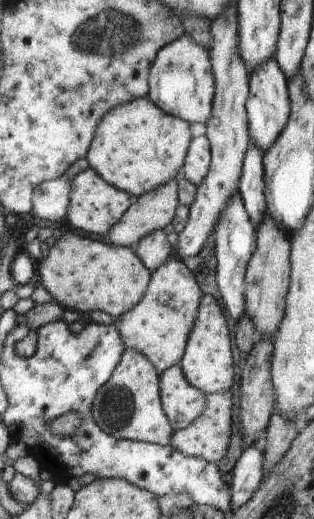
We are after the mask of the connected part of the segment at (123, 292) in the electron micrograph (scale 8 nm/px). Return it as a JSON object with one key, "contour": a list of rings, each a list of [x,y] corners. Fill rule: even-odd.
{"contour":[[[68,231],[62,232],[56,243],[49,248],[46,258],[40,260],[38,272],[40,274],[37,282],[44,286],[53,296],[53,300],[60,303],[65,310],[84,312],[84,314],[100,310],[100,312],[110,314],[114,319],[134,309],[143,300],[152,273],[134,250],[118,248],[112,243],[104,244],[100,240],[90,240],[76,232]]]}

